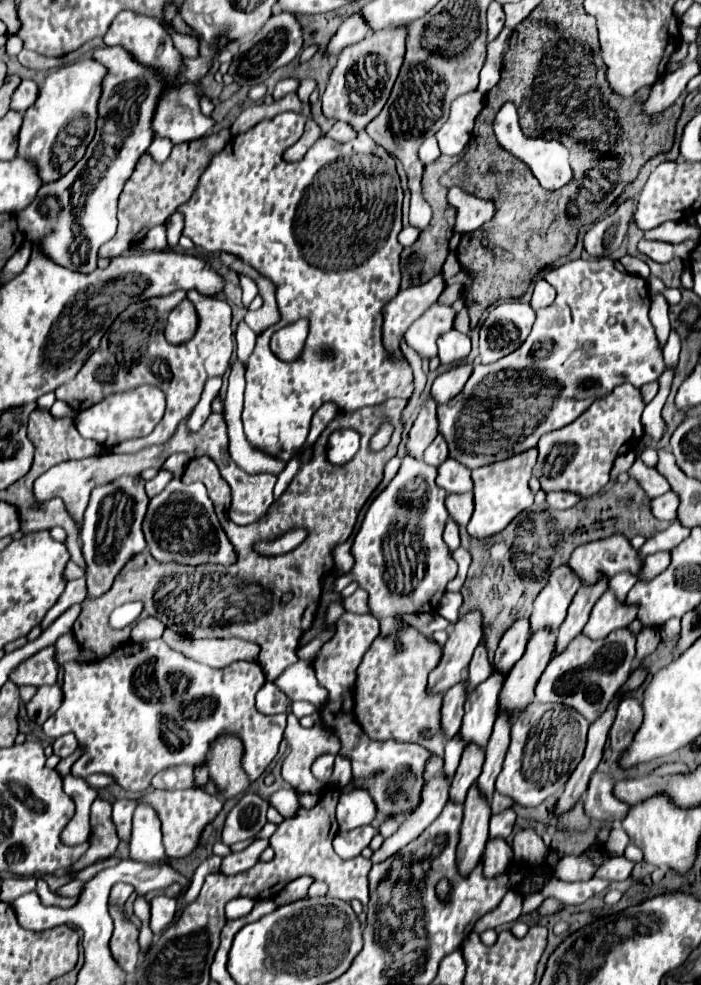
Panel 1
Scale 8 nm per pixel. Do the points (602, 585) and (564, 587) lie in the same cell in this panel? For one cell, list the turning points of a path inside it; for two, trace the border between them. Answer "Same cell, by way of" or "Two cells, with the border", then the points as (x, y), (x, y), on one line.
Two cells, with the border (557, 631), (566, 619), (568, 608), (583, 583)

